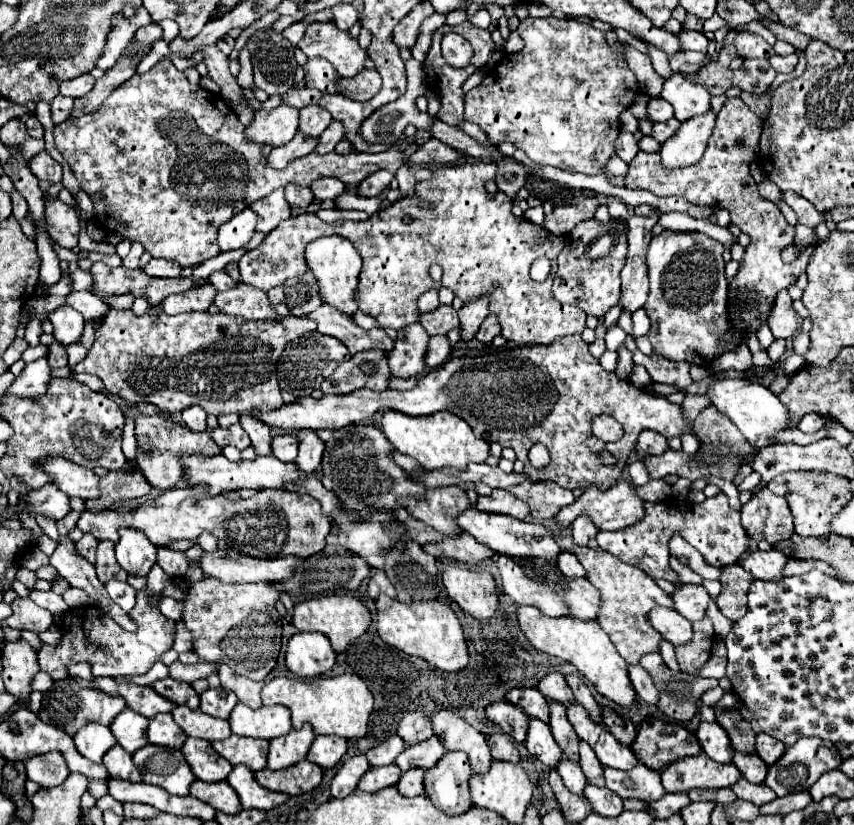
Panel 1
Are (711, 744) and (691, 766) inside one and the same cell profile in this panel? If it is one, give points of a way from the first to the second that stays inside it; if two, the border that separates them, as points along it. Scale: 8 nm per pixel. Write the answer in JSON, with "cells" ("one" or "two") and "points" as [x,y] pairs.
{"cells":"two","points":[[702,752],[706,753],[711,759],[713,759],[713,761],[718,761],[724,764],[732,762]]}

